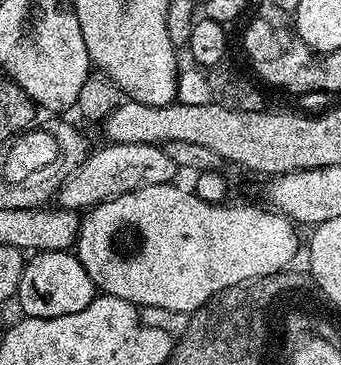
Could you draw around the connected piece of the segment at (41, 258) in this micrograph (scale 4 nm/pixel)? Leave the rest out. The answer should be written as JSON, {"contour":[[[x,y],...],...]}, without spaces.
{"contour":[[[74,251],[37,252],[24,263],[17,305],[24,317],[61,318],[65,314],[77,314],[89,306],[97,295],[93,278],[85,274],[85,266],[81,266],[78,255]]]}

